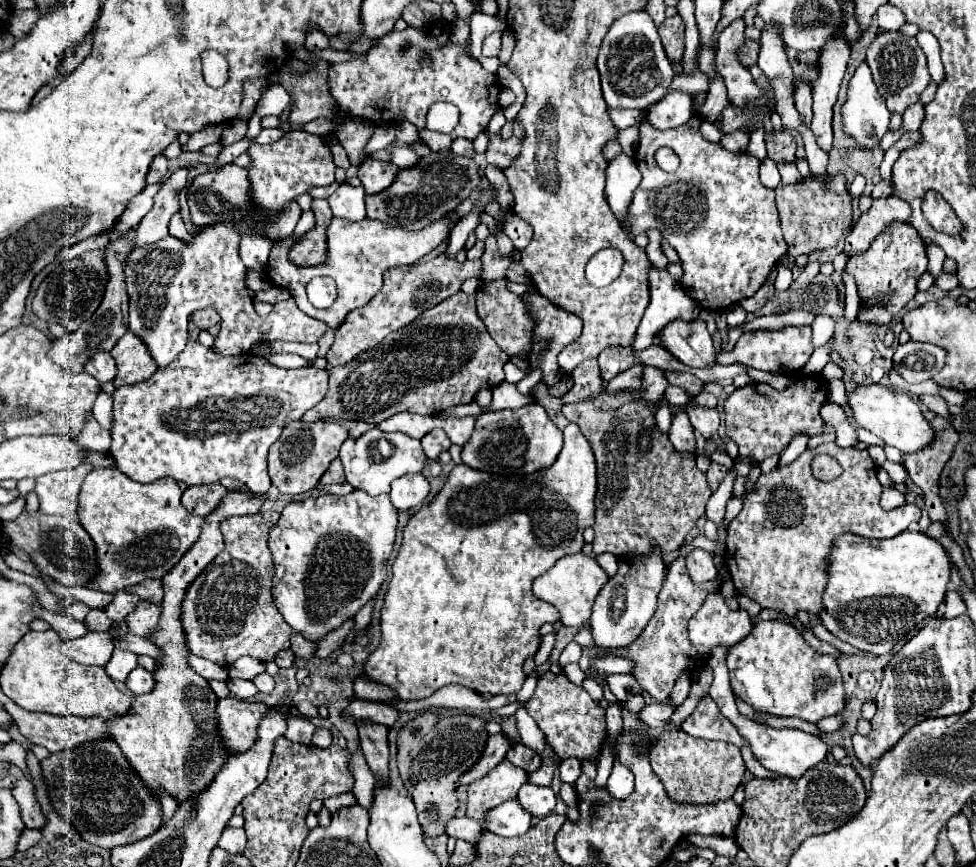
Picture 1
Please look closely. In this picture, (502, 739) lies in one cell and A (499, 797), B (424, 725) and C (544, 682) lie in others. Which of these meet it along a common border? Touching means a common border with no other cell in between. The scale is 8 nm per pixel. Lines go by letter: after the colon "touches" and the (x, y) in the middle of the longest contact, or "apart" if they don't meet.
A: touches (487, 773)
B: touches (475, 763)
C: apart

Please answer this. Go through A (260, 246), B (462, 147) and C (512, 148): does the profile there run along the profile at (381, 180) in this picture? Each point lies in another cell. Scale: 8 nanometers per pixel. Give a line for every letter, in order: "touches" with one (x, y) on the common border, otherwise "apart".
A: apart
B: apart
C: apart

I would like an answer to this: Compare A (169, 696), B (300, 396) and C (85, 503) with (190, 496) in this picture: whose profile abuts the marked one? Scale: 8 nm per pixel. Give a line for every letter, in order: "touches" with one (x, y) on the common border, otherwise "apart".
A: touches (217, 505)
B: touches (204, 484)
C: touches (186, 509)

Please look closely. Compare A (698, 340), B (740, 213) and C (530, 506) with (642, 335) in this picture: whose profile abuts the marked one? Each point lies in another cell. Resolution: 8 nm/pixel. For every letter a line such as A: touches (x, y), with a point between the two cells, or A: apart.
A: touches (671, 321)
B: touches (688, 296)
C: apart

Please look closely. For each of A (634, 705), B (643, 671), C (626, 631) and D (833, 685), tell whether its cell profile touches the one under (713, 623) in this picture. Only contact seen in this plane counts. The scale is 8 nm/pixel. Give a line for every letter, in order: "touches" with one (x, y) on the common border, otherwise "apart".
A: apart
B: touches (687, 627)
C: apart
D: touches (742, 638)

